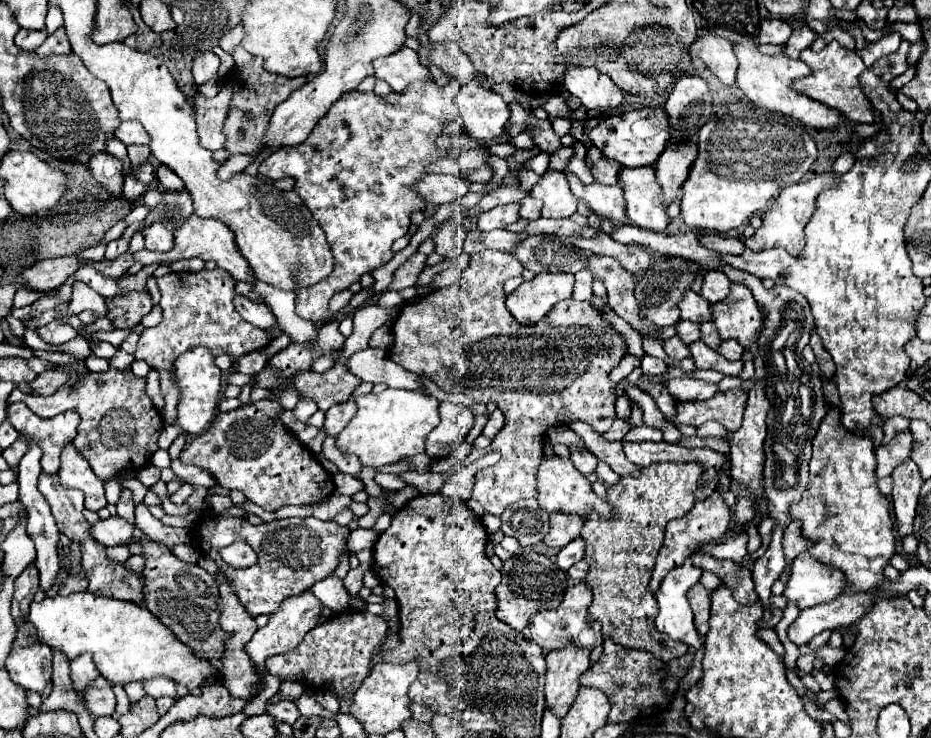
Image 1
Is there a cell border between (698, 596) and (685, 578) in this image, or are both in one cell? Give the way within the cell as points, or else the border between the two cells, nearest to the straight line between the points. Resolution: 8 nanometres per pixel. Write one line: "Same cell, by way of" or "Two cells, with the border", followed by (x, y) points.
Two cells, with the border (699, 582), (689, 588), (687, 598), (694, 614), (697, 632), (703, 640)

